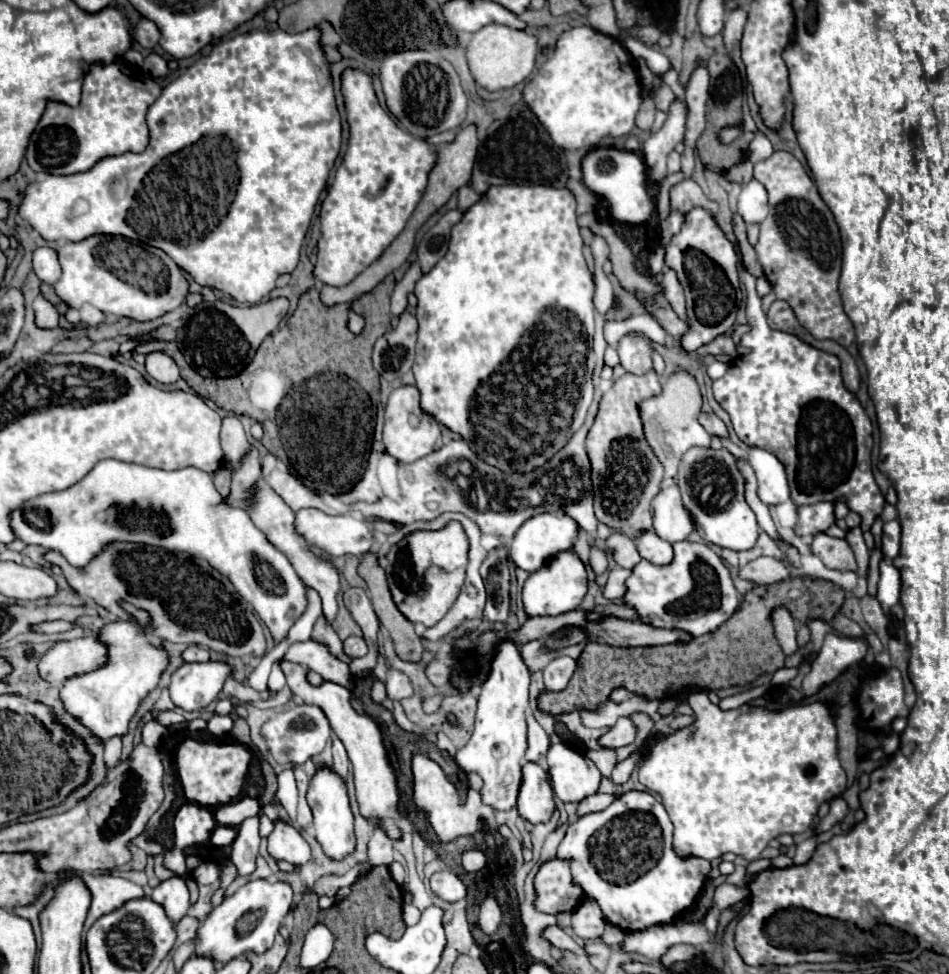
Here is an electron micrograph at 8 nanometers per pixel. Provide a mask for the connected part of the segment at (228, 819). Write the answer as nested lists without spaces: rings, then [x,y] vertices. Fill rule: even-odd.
[[[242,798],[238,802],[230,802],[230,804],[222,804],[214,818],[220,826],[230,826],[230,828],[238,828],[246,818],[256,816],[258,814],[258,800],[254,798]]]

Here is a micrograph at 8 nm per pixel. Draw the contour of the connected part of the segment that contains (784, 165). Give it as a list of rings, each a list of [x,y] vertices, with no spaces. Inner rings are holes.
[[[774,152],[770,158],[758,162],[754,166],[754,178],[764,184],[770,198],[770,214],[760,224],[760,240],[756,244],[756,254],[762,262],[764,274],[772,284],[772,290],[778,300],[786,300],[794,314],[798,316],[800,324],[814,336],[814,338],[832,338],[842,346],[850,346],[856,342],[854,326],[842,308],[842,298],[838,292],[838,278],[842,268],[842,240],[838,224],[820,198],[816,184],[806,174],[804,166],[794,158],[790,152]]]

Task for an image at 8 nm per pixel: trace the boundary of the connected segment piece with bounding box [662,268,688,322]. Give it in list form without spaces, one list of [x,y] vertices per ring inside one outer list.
[[[668,268],[668,270],[666,270],[666,276],[664,276],[664,280],[662,280],[662,284],[664,284],[664,296],[666,296],[666,300],[670,302],[672,310],[678,314],[680,320],[688,322],[688,318],[686,318],[684,290],[682,290],[682,284],[678,282],[678,278],[676,278],[676,272],[672,272],[672,270]]]

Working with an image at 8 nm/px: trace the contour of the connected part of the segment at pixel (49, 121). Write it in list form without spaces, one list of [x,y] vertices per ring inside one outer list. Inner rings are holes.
[[[114,62],[106,66],[94,64],[82,86],[82,100],[78,106],[66,106],[60,102],[48,102],[46,112],[42,114],[28,150],[26,150],[26,162],[34,172],[48,172],[48,174],[76,174],[90,170],[100,158],[124,154],[124,152],[142,152],[148,146],[150,134],[146,126],[146,110],[148,106],[160,96],[160,86],[154,82],[154,78],[142,70],[142,68],[130,68],[128,64]]]

